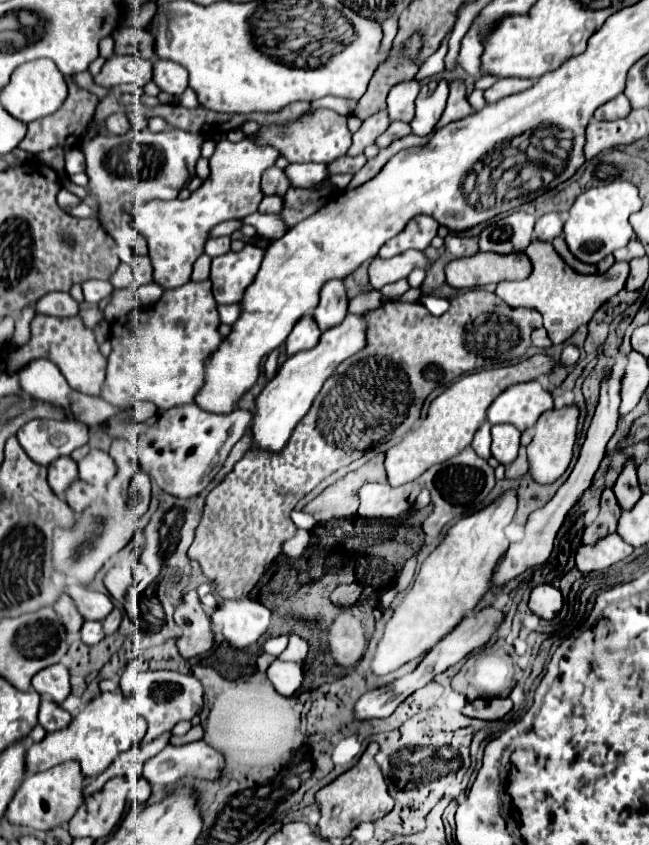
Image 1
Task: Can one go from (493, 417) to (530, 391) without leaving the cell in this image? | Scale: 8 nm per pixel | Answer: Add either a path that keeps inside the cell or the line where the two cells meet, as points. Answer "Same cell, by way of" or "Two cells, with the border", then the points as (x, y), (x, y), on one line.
Same cell, by way of (510, 402)

